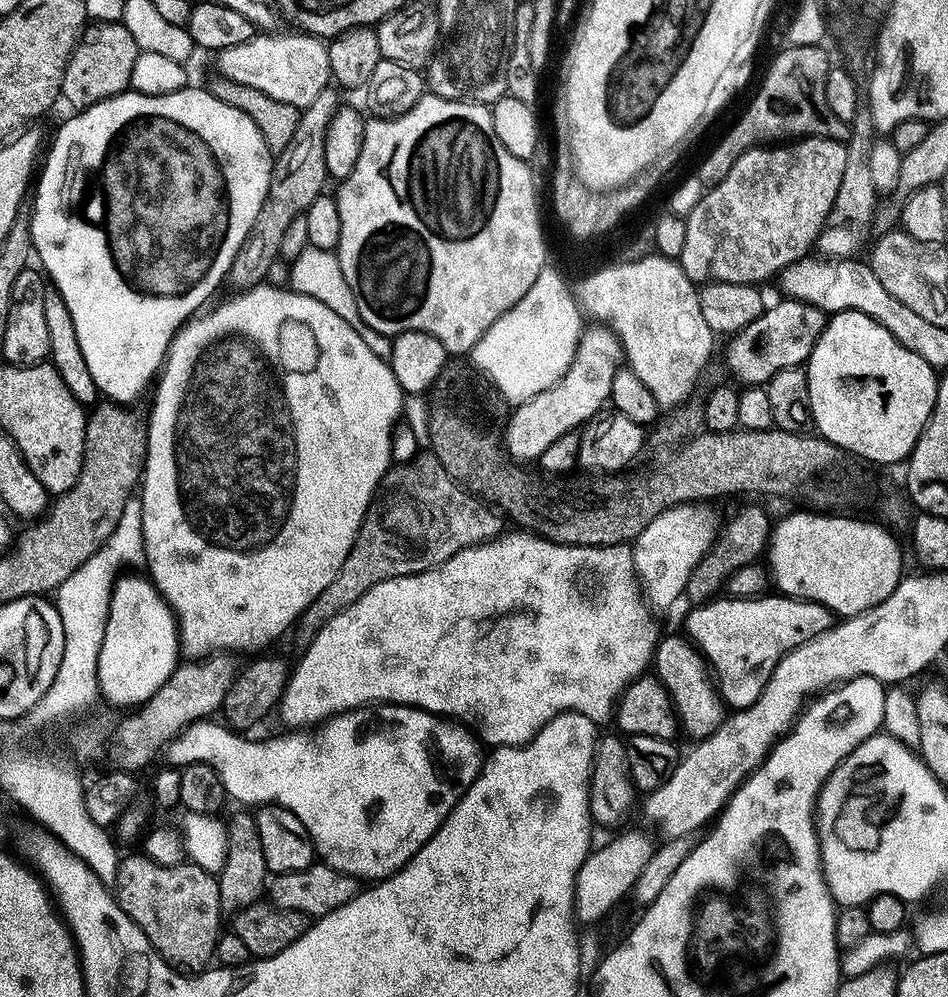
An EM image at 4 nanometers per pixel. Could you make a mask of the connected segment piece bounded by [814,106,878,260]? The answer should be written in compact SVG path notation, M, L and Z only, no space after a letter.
M861 106L850 121L852 137L846 142L848 157L846 171L842 174L842 183L838 186L838 198L828 215L828 223L820 232L814 245L815 251L824 258L847 260L855 257L864 244L868 231L872 228L872 219L876 216L876 199L878 193L874 186L874 177L870 171L870 150L874 143L872 115L867 106Z

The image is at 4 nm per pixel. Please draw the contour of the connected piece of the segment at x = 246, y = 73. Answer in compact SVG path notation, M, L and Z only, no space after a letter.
M256 34L252 39L242 42L238 46L230 46L222 49L221 52L215 53L214 60L216 60L216 72L219 75L230 78L234 82L242 82L244 86L254 86L254 90L262 90L262 94L270 94L270 98L278 98L278 102L290 102L290 106L303 109L310 106L310 102L314 102L314 98L318 98L318 94L322 94L322 90L329 87L332 80L330 58L328 57L328 44L323 39L307 34L292 34L296 36L272 36L276 34Z

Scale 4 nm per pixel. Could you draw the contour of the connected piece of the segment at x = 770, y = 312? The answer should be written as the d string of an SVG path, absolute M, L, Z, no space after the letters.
M780 298L776 305L765 307L764 312L750 326L743 328L741 332L735 333L728 344L728 368L736 380L741 380L744 386L764 386L778 370L787 368L798 368L807 365L810 354L822 334L822 330L828 325L829 317L818 306L807 304L801 300L791 298Z

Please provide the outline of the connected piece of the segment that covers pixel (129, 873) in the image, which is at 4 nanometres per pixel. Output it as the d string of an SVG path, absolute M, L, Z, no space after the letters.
M143 854L125 855L116 871L114 895L167 964L188 974L199 974L213 963L216 943L222 935L220 882L213 873L191 862L166 866Z

